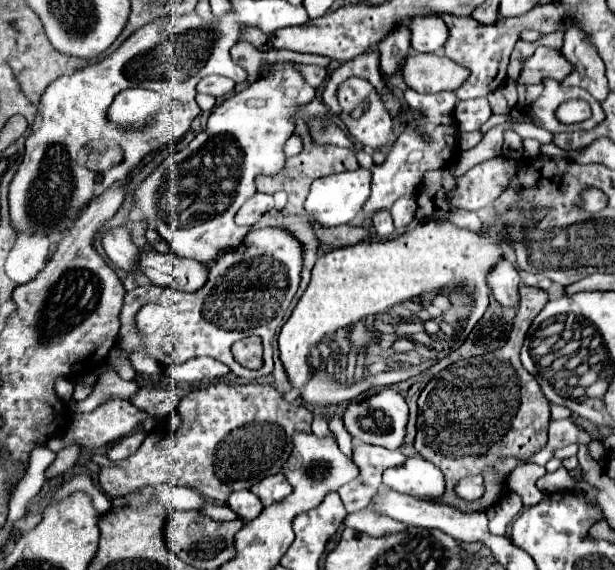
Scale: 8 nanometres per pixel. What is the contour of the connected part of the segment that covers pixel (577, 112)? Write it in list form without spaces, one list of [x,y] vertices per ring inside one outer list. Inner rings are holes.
[[[568,100],[564,104],[558,106],[556,110],[556,118],[562,124],[578,124],[590,118],[590,106],[584,100]]]

